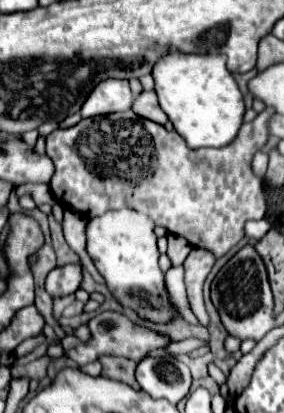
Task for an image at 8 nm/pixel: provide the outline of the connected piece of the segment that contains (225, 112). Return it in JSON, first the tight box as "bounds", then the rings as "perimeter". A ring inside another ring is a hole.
{"bounds":[152,48,244,148],"perimeter":[[[170,48],[168,54],[162,54],[154,64],[152,78],[160,108],[188,148],[220,148],[236,138],[236,132],[242,126],[244,100],[236,80],[224,64],[224,56],[206,51],[184,54],[178,50],[172,52]]]}

